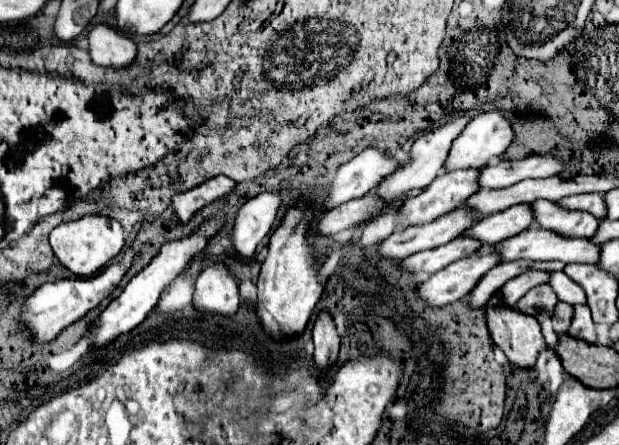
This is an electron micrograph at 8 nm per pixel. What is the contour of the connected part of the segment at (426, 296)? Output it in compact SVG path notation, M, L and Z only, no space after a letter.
M484 255L484 257L466 257L460 261L450 263L448 267L440 269L426 281L418 283L414 287L416 297L430 305L430 307L442 307L454 301L460 301L470 289L478 283L478 279L492 269L500 259L496 255Z

